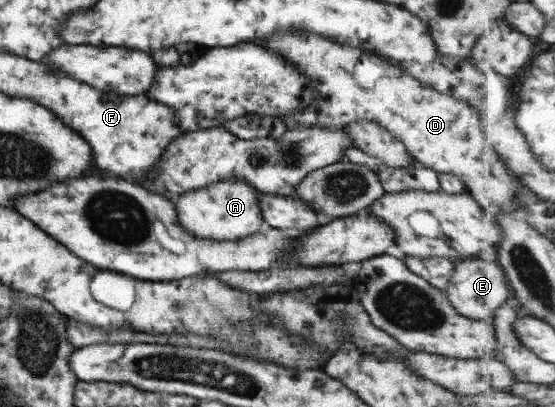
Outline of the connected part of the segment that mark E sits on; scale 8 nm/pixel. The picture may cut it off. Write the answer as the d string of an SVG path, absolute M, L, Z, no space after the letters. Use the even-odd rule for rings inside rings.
M495 257L473 258L467 262L455 264L445 290L447 290L445 295L451 302L451 306L461 316L467 316L471 320L493 320L497 310L509 300L509 294L511 294L507 275L501 264L495 262Z

